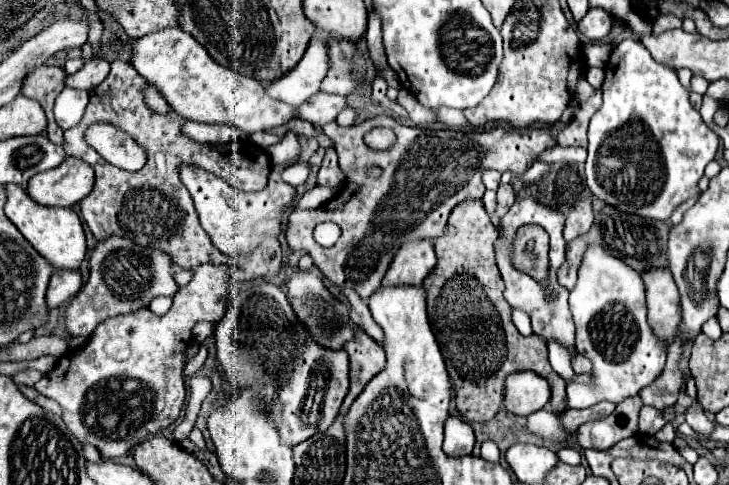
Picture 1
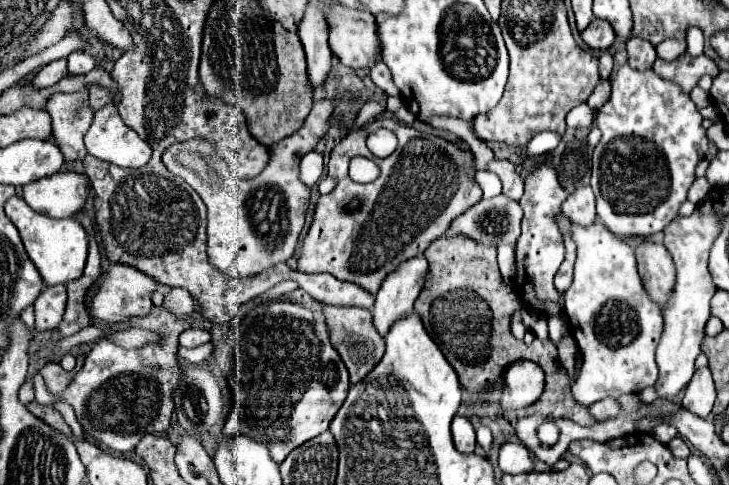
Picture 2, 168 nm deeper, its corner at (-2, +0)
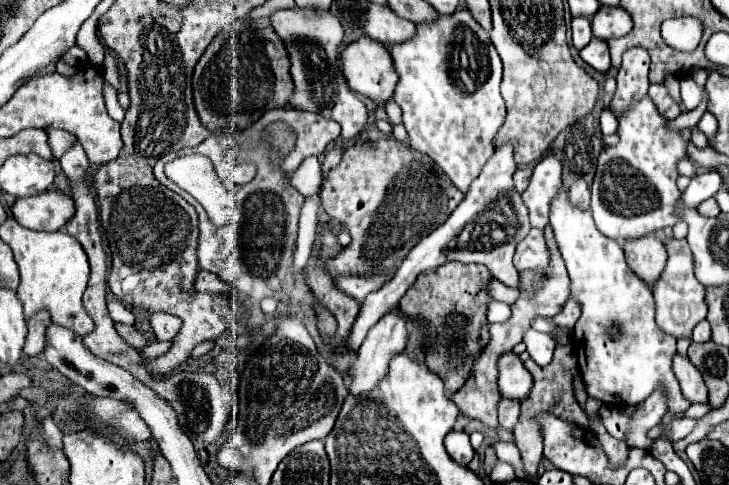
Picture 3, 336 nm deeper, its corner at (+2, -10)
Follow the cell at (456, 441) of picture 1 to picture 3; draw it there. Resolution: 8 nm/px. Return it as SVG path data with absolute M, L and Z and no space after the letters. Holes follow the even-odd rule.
M451 431L445 437L445 449L451 455L453 461L457 461L459 465L467 465L473 459L473 447L469 443L469 435L463 431Z

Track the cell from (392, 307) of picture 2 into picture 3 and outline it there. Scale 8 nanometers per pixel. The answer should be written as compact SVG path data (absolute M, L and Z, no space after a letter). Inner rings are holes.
M393 307L391 311L385 313L385 317L381 317L381 321L377 321L377 323L369 329L363 345L359 347L357 363L353 363L353 369L351 369L353 379L351 379L351 383L349 383L349 391L351 391L353 395L361 395L361 393L371 391L371 389L379 383L379 379L387 373L387 363L389 363L389 359L391 359L393 355L405 351L407 341L409 341L407 321L399 317L399 307Z

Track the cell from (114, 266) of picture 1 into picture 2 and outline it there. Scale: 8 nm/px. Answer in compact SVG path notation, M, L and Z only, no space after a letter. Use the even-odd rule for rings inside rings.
M111 265L107 275L101 279L97 295L89 303L89 313L95 319L109 321L109 323L115 323L115 321L121 323L127 317L143 317L153 309L151 293L157 289L159 289L157 281L153 281L151 277L145 277L143 273L137 273L137 269L129 265Z

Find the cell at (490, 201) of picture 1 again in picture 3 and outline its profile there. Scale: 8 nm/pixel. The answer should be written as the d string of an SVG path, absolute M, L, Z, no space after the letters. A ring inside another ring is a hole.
M461 9L453 15L439 15L435 21L417 23L415 35L405 43L395 43L389 53L399 75L395 101L403 111L403 125L409 133L411 147L427 153L449 175L453 185L465 193L481 173L481 167L493 157L495 147L491 139L505 119L505 101L499 93L503 65L489 33L473 19L469 9Z

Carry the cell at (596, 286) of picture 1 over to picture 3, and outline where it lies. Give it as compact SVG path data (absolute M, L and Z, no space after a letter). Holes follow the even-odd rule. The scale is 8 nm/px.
M561 187L561 193L553 199L551 205L551 227L555 231L555 241L559 245L559 251L567 263L567 271L571 277L571 297L581 305L581 317L573 329L573 341L577 343L577 359L579 359L579 371L585 383L587 393L607 405L623 403L623 405L637 405L643 403L645 397L653 393L653 389L659 383L669 385L669 411L679 415L683 413L691 403L683 399L677 379L671 369L671 361L675 355L675 337L665 335L655 325L655 307L653 307L653 295L651 289L629 269L625 263L625 255L619 243L599 233L595 227L595 221L591 217L591 211L579 211L567 201L567 187Z

